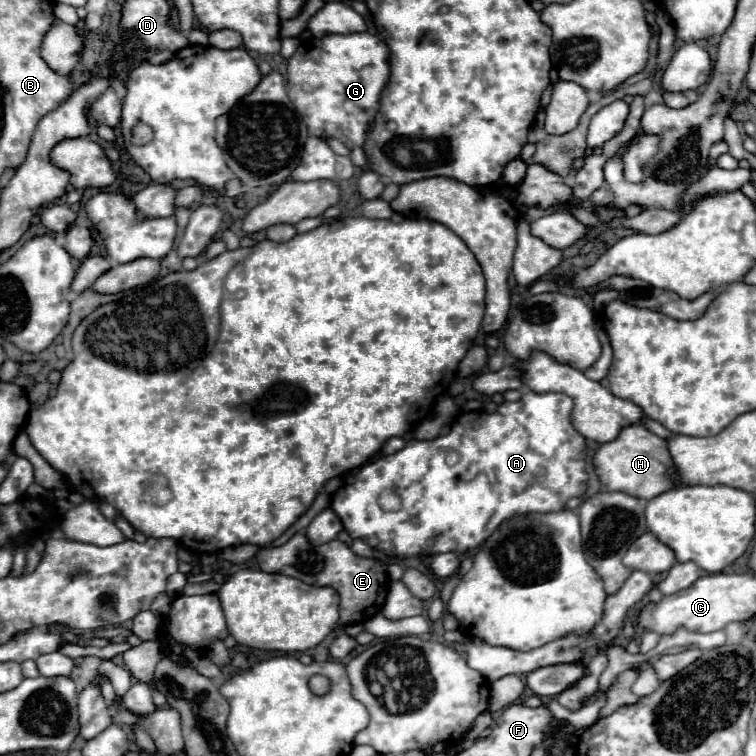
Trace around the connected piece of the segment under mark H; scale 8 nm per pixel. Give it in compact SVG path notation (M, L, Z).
M640 424L624 426L616 440L600 444L600 448L594 452L592 462L594 462L594 472L598 474L598 480L606 486L606 490L620 490L650 500L674 488L674 480L672 480L674 466L666 450L666 440L648 432Z

